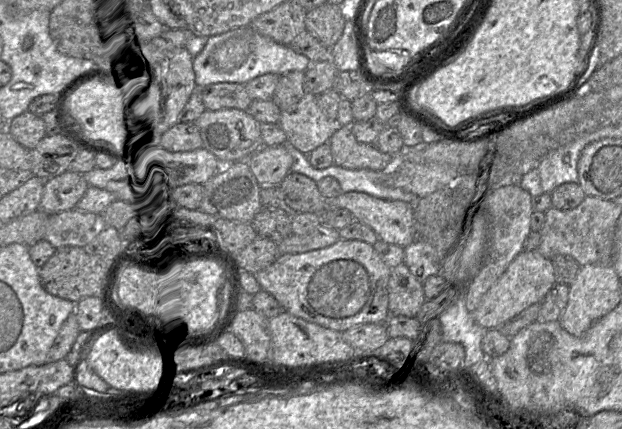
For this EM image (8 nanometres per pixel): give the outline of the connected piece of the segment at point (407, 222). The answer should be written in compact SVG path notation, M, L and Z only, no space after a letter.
M358 191L343 192L332 200L327 200L328 207L347 209L353 218L369 226L386 243L405 248L416 239L416 222L412 204L401 200L387 200L372 197Z

